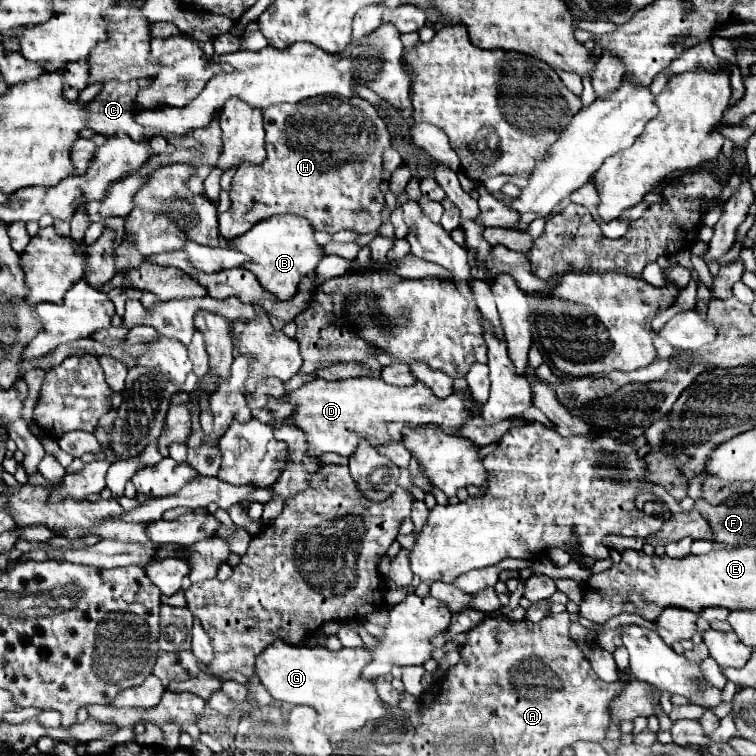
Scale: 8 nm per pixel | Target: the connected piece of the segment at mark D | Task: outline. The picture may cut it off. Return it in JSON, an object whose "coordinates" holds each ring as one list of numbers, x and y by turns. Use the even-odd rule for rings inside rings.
{"coordinates":[[359,377,345,381,315,379,293,393,285,393,283,399,287,399,291,405,299,405,299,409,287,421,305,429,309,443,307,453,315,457,333,451,349,457,355,451,359,439,367,439,369,443,373,443,373,447,393,441,401,443,403,427,433,423,439,425,443,431,455,433,465,421,473,419,479,413,477,409,483,407,469,391,453,391,449,397,439,399,421,381,397,387,377,377],[465,403,471,403,471,409,465,409]]}

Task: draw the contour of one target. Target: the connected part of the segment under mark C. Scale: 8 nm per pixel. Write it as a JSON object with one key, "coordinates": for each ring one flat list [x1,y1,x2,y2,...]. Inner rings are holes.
{"coordinates":[[151,77,143,81,105,81,101,93,89,103,91,105,91,121,89,129,101,135,115,135,115,131,127,133,133,141,145,141,145,127,139,127,137,113,141,111,135,103,137,93,151,85]]}

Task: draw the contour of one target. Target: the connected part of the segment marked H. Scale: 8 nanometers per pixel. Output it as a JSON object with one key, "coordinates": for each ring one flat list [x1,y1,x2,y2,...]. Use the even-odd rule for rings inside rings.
{"coordinates":[[325,95,325,97,311,97,301,103,287,103,287,105,273,105,267,111,263,111,265,117,265,131,267,131,267,159,263,163,247,163,241,161,237,167,237,173,233,177,229,197,231,205,225,213,219,213,219,231,225,239,233,239,237,235,243,235,253,223,261,219,269,219,273,215,299,215,309,219,313,223,315,231,327,231,337,233,343,229,353,229,359,233,375,233,381,225,381,209,383,209,383,149,385,145,391,145,391,133,387,131,383,119,371,113,371,109,365,109,363,99,341,99,337,95],[287,119,289,123,303,123,297,125,299,131,295,131,295,125,283,123]]}

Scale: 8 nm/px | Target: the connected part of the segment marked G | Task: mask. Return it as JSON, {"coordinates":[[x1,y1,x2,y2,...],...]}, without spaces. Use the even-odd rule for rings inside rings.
{"coordinates":[[277,639,257,655,255,671,273,699,287,701,291,705,311,705,319,713,317,727,321,727,321,731,327,735,333,735,349,729,359,729,367,721,379,719,381,709,385,709,385,703,375,689,375,681,361,675,369,659,371,655,367,649,329,651,323,647,307,645,295,647]]}

